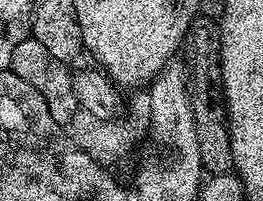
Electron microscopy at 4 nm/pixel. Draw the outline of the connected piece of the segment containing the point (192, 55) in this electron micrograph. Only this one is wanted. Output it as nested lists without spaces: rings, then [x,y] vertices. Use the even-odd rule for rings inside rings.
[[[196,16],[181,43],[189,75],[191,107],[197,128],[197,144],[201,152],[201,164],[208,175],[230,174],[233,170],[233,144],[227,127],[227,104],[223,101],[223,77],[221,76],[221,32],[216,19]]]

